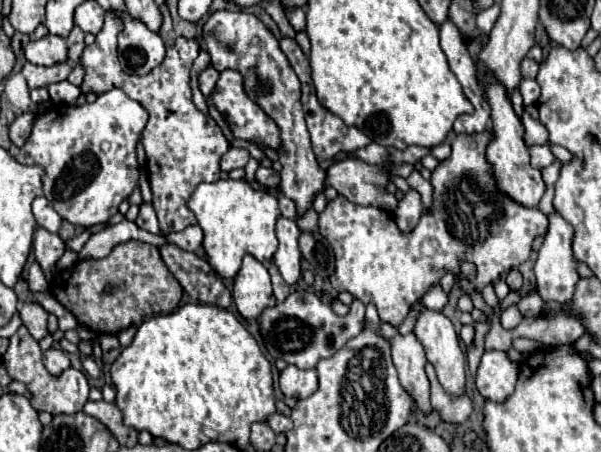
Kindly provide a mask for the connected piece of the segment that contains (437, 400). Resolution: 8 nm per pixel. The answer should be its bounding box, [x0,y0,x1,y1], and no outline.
[427,364,473,424]

